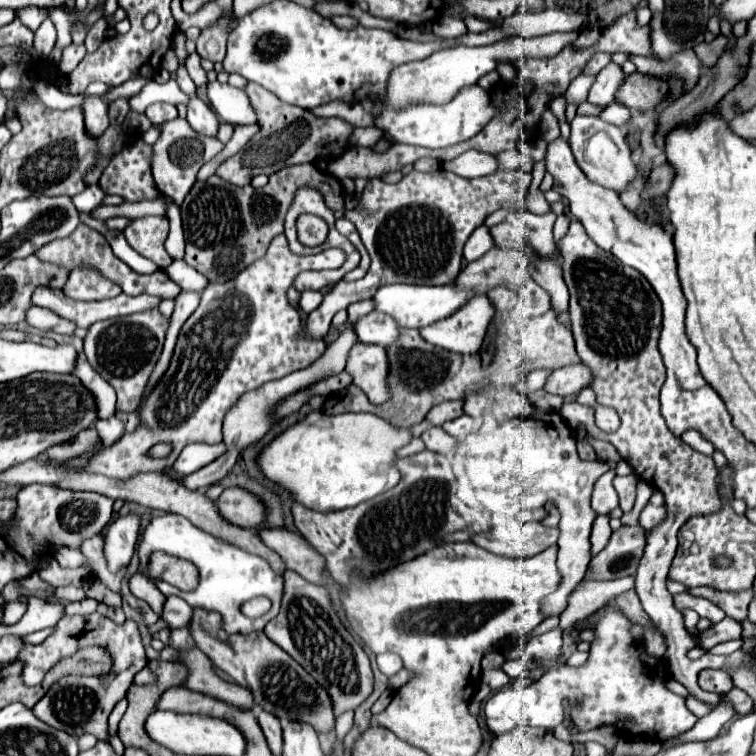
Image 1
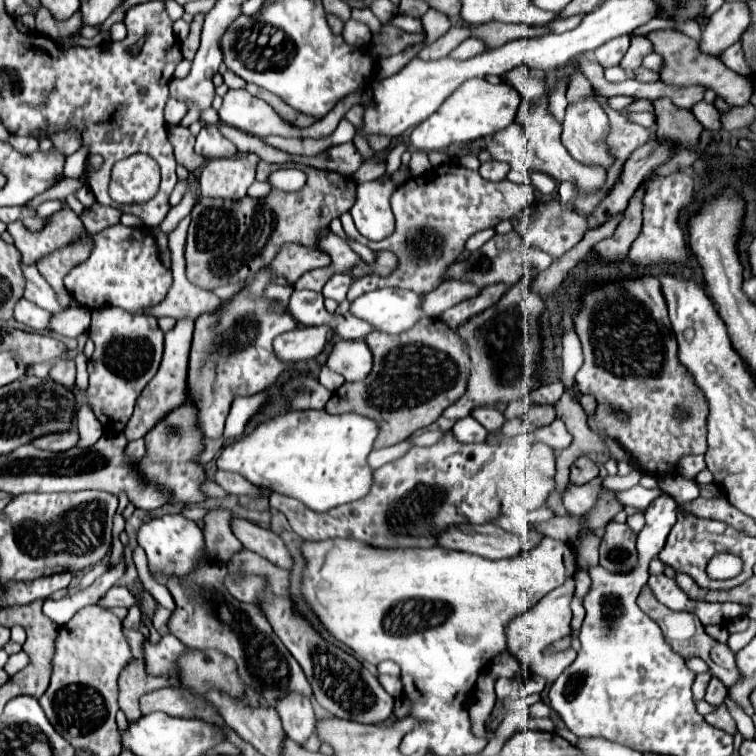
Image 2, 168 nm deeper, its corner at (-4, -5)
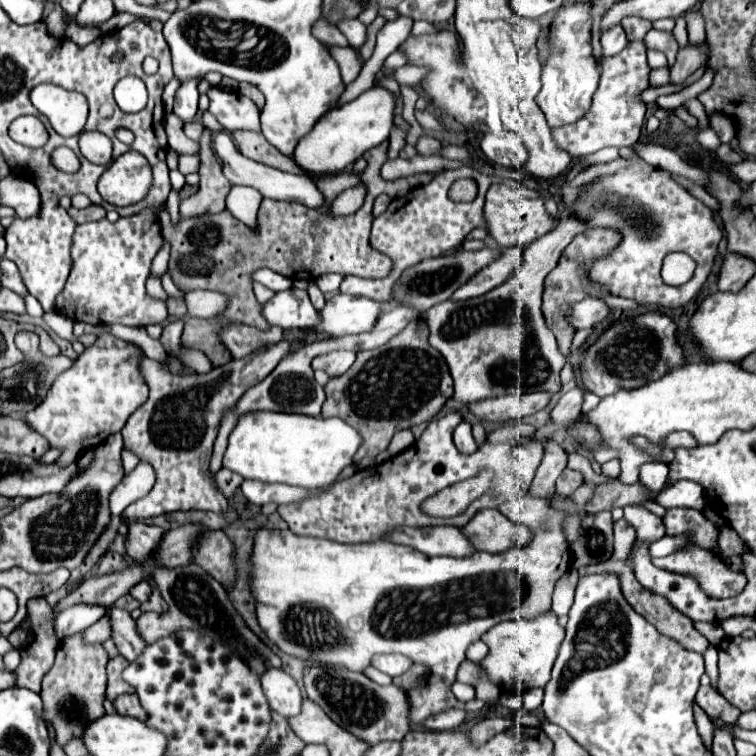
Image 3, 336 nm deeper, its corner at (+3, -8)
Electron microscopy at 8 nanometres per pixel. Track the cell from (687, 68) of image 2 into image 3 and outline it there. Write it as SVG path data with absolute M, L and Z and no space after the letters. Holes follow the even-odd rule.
M649 30L647 36L645 36L645 46L647 48L653 48L653 50L661 50L665 56L667 56L667 62L669 62L669 68L675 64L675 54L677 54L677 40L671 32L659 32L659 30Z

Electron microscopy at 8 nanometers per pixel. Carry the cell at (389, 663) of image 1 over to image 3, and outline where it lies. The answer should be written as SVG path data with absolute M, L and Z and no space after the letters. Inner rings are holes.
M379 654L379 656L375 656L375 658L371 660L371 666L375 666L377 670L389 674L391 678L397 678L397 676L401 676L403 672L409 670L411 660L407 660L407 658L401 656L401 654Z

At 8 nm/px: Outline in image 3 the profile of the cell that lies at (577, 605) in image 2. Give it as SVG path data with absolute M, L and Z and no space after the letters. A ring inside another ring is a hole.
M571 568L555 586L553 592L553 612L557 616L567 616L573 604L573 594L575 594L575 584L577 584L577 570Z

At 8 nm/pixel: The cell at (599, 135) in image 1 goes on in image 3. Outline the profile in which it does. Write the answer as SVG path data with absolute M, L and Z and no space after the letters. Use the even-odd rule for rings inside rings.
M575 2L553 14L551 20L553 52L543 68L543 76L541 76L543 88L537 94L537 104L543 110L551 128L573 124L575 120L585 116L587 110L591 108L591 100L599 82L599 66L595 64L591 54L589 30L591 30L589 2Z

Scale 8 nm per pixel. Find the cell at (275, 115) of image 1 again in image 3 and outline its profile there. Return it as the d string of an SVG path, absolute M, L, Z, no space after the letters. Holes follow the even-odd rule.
M201 148L199 176L199 192L187 202L181 202L181 218L217 214L225 210L225 198L231 190L231 182L223 176L223 168L211 148Z

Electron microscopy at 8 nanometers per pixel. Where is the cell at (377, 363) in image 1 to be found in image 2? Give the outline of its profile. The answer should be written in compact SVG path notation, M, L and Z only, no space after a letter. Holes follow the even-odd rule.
M338 341L334 343L326 365L344 375L346 381L362 381L370 373L372 353L364 341Z

